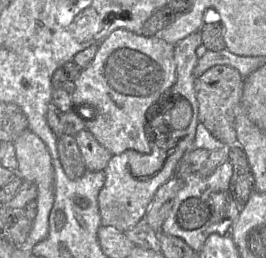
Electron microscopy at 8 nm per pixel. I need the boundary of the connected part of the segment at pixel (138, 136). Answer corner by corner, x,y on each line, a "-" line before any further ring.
116,29
109,34
98,46
97,53
92,62
82,69
78,78
74,81
75,89
70,94
71,101
73,103
73,109
75,114
81,119
84,118
85,129
88,130
101,144
105,147
111,155
118,155
127,150
135,150
139,153
148,154
151,152
151,140
149,141
146,135
146,124
148,126
151,138
151,123
155,121
155,110
153,111
153,105
156,104
160,95
169,90
176,82
176,65
174,62
174,46
168,44
164,40
157,36
145,37
143,35
135,34
125,29

